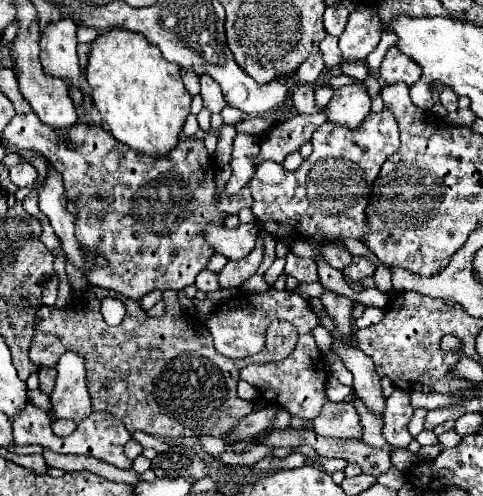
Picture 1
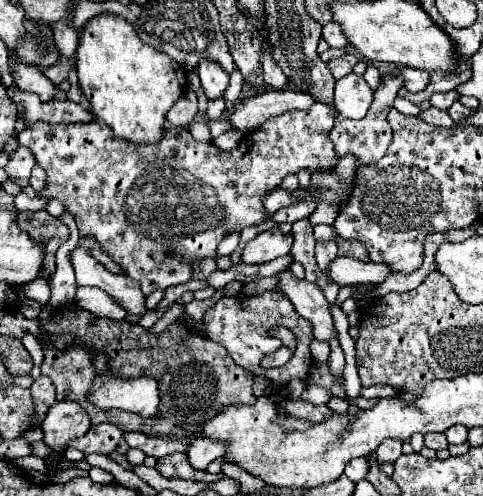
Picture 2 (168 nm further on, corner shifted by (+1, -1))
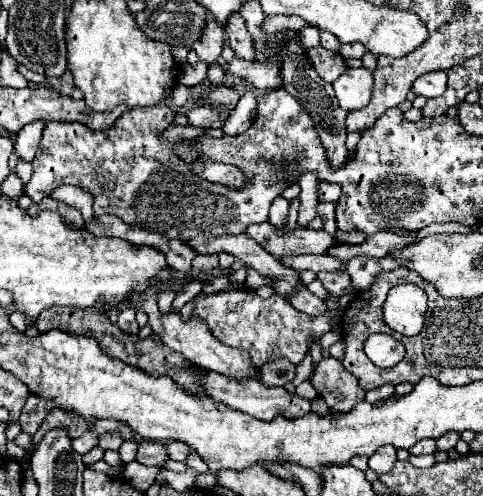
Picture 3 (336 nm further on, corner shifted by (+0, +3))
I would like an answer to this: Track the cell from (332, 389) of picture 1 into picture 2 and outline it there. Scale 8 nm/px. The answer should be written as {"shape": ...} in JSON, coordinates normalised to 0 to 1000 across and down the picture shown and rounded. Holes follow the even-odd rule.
{"shape":[[[636,776],[627,796],[623,796],[627,808],[640,808],[648,817],[673,817],[681,813],[681,804],[689,804],[685,788],[677,788],[673,780],[660,780],[660,776]]]}

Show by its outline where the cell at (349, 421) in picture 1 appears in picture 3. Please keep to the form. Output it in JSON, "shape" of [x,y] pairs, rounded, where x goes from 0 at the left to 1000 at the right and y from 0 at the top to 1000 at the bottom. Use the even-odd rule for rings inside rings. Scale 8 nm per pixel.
{"shape":[[[422,748],[422,760],[414,764],[414,780],[435,804],[472,813],[472,821],[547,849],[559,849],[571,837],[588,837],[592,845],[613,845],[613,841],[629,841],[642,829],[642,808],[617,800],[613,792],[596,792],[588,780],[547,780],[538,768],[484,768],[443,748]]]}

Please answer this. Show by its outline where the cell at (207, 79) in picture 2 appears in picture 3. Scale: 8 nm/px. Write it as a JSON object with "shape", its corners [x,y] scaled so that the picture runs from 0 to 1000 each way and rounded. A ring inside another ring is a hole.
{"shape":[[[431,30],[422,63],[418,63],[410,87],[398,91],[398,99],[406,103],[406,111],[414,119],[422,119],[422,123],[431,123],[431,131],[439,131],[455,115],[460,87],[464,87],[464,63],[451,54],[447,38],[439,30]]]}

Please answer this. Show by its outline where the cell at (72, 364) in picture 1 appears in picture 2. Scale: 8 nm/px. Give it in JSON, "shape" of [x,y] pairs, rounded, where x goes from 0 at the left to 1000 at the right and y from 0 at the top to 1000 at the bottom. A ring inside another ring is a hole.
{"shape":[[[118,808],[106,817],[106,829],[97,829],[85,865],[93,873],[93,893],[126,909],[135,893],[151,881],[168,881],[180,873],[188,861],[184,837],[164,821],[164,813],[139,813],[139,808]]]}

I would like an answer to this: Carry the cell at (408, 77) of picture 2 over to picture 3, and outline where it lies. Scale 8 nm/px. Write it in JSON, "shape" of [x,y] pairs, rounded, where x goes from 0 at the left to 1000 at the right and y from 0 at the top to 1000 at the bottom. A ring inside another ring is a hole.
{"shape":[[[894,143],[886,151],[874,151],[861,159],[853,183],[874,196],[911,196],[923,183],[923,163],[928,147],[923,143]]]}

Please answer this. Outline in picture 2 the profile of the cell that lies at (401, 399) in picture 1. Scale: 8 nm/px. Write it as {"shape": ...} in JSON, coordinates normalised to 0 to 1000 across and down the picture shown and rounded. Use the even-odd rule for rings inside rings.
{"shape":[[[797,885],[781,901],[781,925],[785,925],[785,933],[789,929],[810,929],[814,933],[830,917],[830,897],[834,897],[834,889],[826,889],[826,885]]]}

